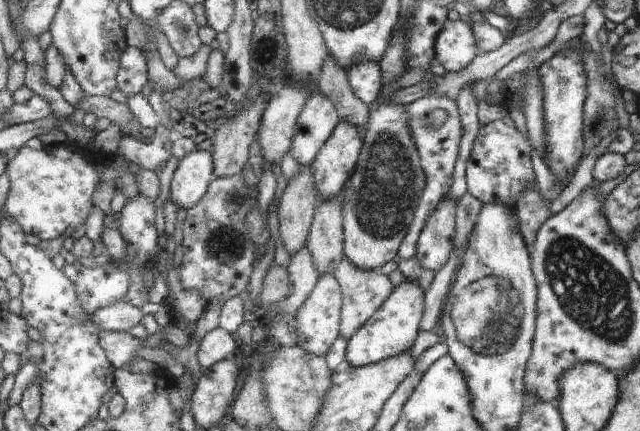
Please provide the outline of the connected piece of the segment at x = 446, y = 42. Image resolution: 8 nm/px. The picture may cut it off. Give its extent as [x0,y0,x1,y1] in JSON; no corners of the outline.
[439,20,480,72]

